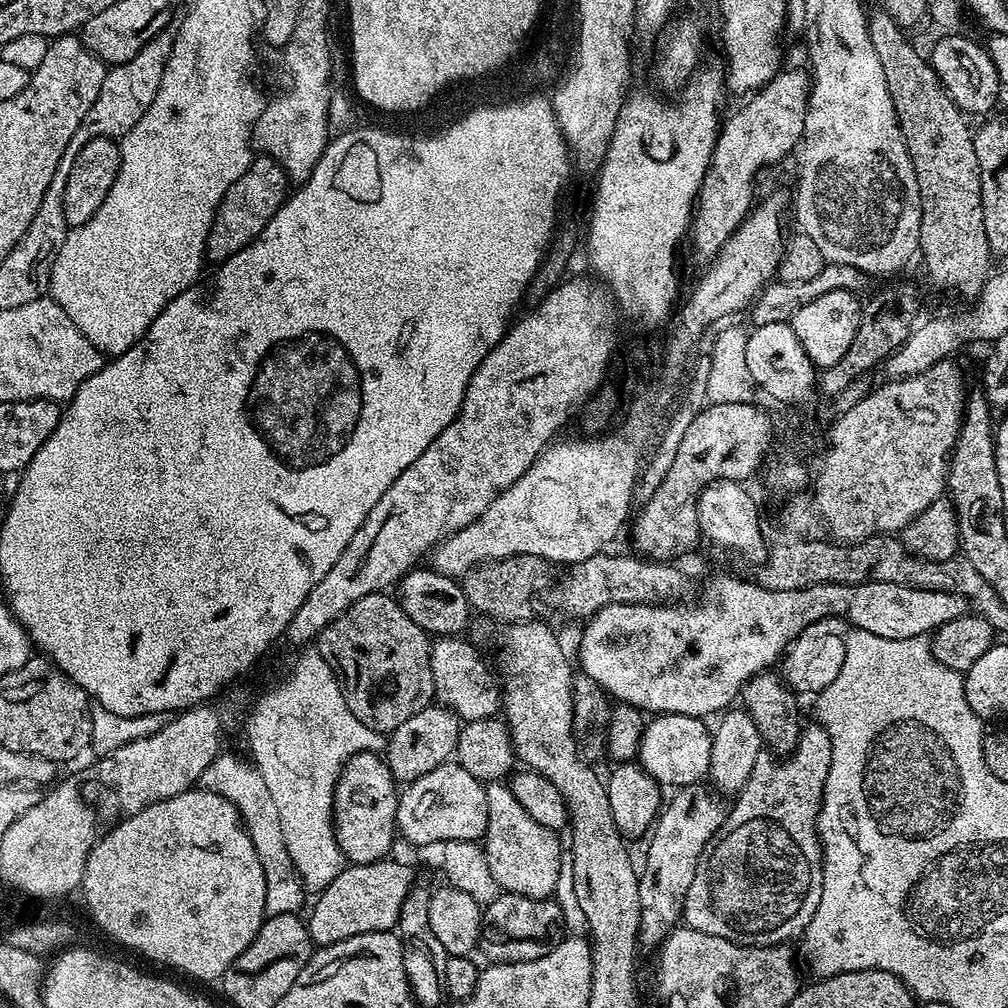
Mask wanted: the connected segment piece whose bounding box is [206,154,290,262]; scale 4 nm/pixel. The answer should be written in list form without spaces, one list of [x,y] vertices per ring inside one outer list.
[[[257,155],[246,170],[246,174],[242,174],[242,178],[238,178],[238,182],[234,182],[234,186],[226,190],[218,206],[208,235],[207,259],[216,260],[215,262],[229,260],[251,240],[258,239],[264,227],[270,222],[270,218],[274,218],[276,211],[284,204],[288,187],[290,188],[290,181],[283,166],[276,160],[271,160],[269,156]]]

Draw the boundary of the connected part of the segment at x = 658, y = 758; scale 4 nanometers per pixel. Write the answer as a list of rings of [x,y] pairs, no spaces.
[[[670,712],[667,714],[656,714],[645,723],[644,732],[640,736],[640,747],[638,751],[638,763],[645,768],[657,784],[667,786],[672,784],[673,789],[684,788],[687,784],[701,783],[708,775],[710,766],[710,746],[712,745],[712,734],[707,724],[701,717],[687,716]]]

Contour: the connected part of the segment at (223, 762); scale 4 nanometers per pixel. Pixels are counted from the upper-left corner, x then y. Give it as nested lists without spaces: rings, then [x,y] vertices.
[[[227,752],[220,753],[217,758],[202,772],[199,785],[203,791],[218,793],[231,801],[241,814],[241,821],[254,842],[259,861],[262,862],[263,873],[266,874],[266,914],[277,916],[282,913],[299,913],[306,899],[306,893],[296,875],[289,852],[286,850],[282,830],[286,827],[278,814],[277,803],[260,769],[251,761],[244,761]]]

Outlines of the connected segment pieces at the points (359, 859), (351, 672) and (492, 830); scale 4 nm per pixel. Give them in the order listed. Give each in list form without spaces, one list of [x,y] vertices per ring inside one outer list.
[[[375,752],[354,754],[344,763],[336,784],[336,793],[332,799],[332,819],[336,825],[336,841],[344,852],[349,865],[373,864],[385,859],[392,848],[392,839],[397,839],[396,802],[398,799],[398,781],[388,769],[387,759]]]
[[[387,591],[366,594],[366,598],[354,602],[337,620],[327,624],[314,641],[315,651],[320,653],[321,658],[325,660],[327,666],[330,666],[330,670],[333,671],[340,681],[342,697],[346,700],[346,704],[350,708],[350,713],[354,714],[355,718],[360,719],[370,730],[383,734],[391,734],[398,726],[402,726],[402,722],[406,722],[406,718],[414,718],[414,714],[418,714],[418,710],[426,710],[427,708],[433,707],[434,701],[436,700],[434,674],[430,674],[432,640],[430,639],[429,633],[424,632],[422,626],[418,626],[418,622],[414,622],[414,618],[410,618],[410,614],[406,614],[406,610],[402,610],[400,601],[395,595],[388,595],[392,594],[389,594]]]
[[[492,782],[486,787],[488,825],[482,837],[482,847],[490,874],[504,892],[529,896],[535,900],[551,897],[556,890],[560,873],[560,836],[546,826],[538,826],[514,798],[511,787],[504,782]]]

